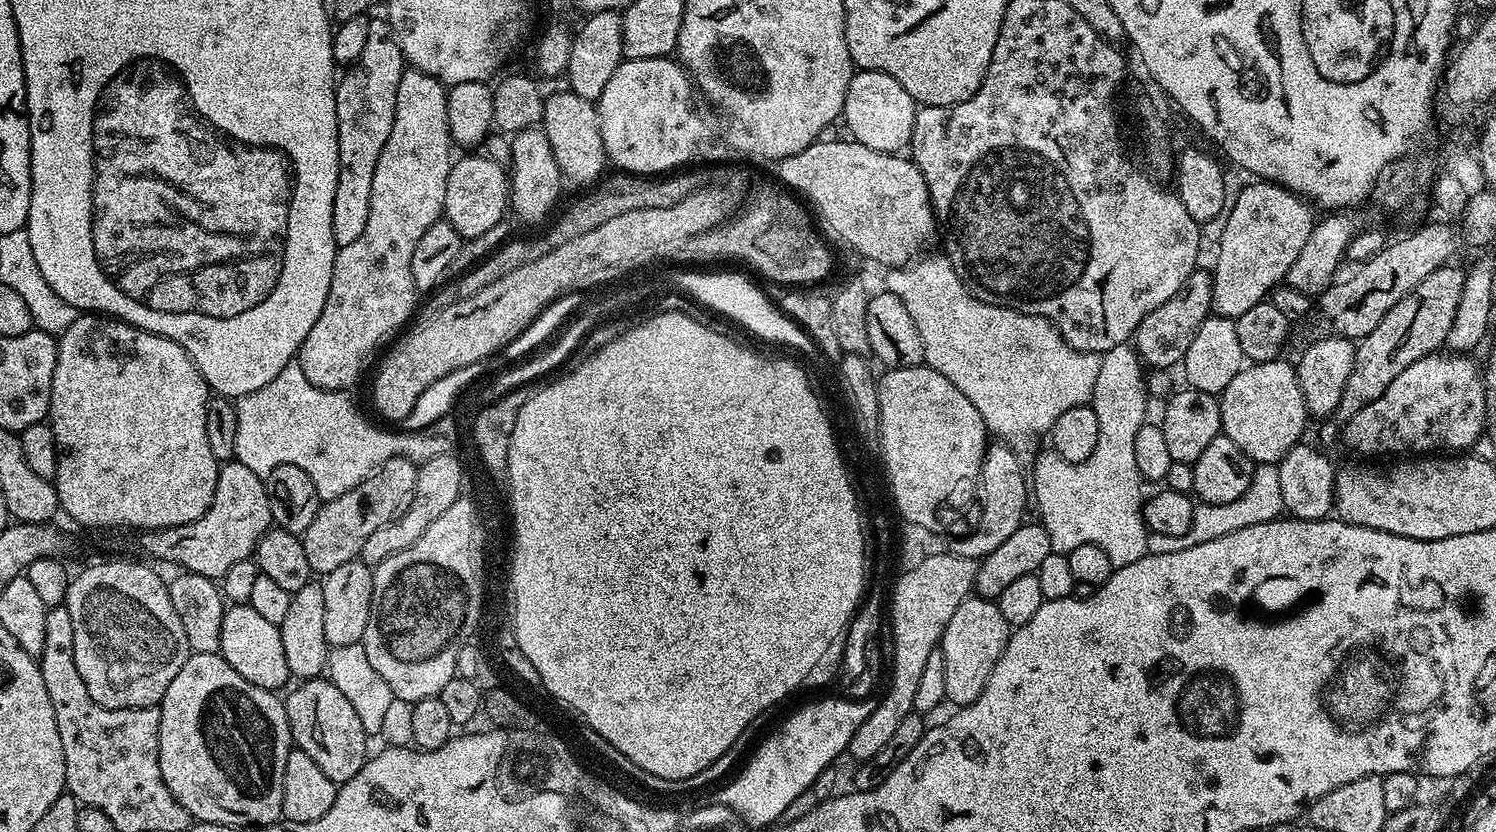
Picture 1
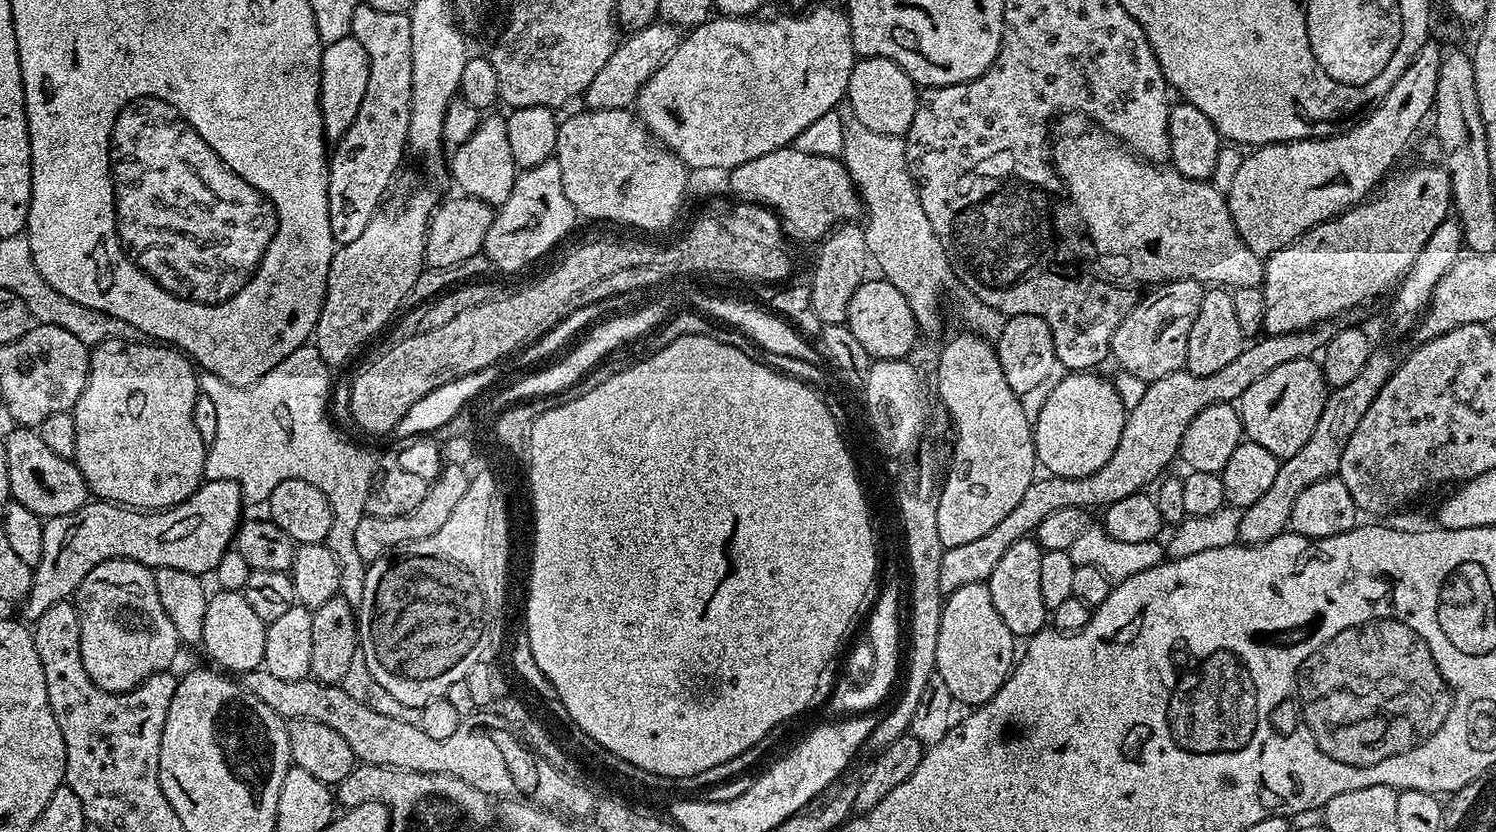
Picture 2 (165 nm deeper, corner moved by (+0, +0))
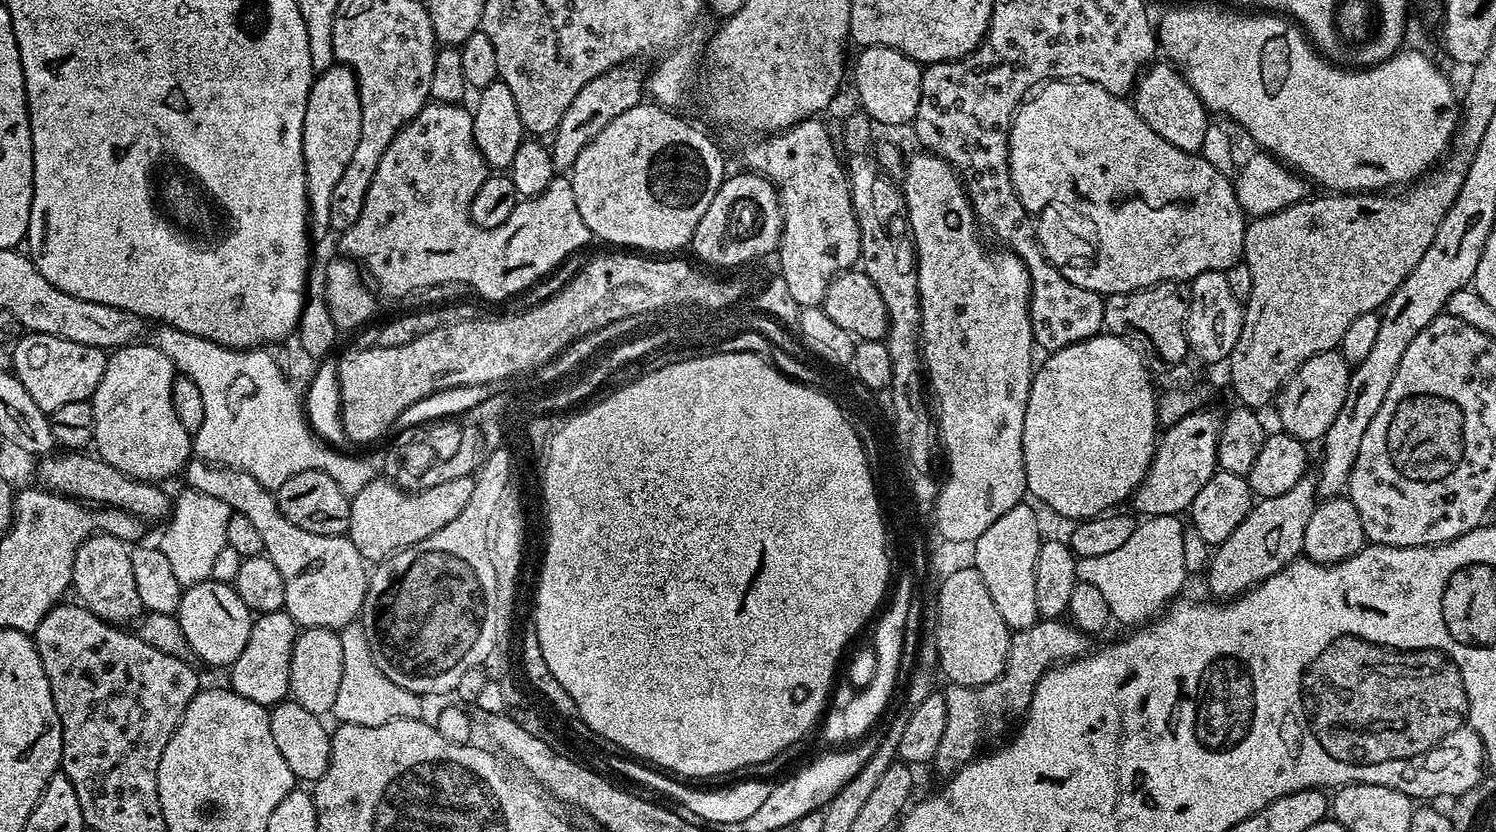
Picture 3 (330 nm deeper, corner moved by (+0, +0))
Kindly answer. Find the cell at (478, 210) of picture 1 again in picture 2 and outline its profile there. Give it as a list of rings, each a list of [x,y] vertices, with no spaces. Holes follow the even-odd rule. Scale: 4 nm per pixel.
[[[485,115],[477,124],[470,138],[459,141],[455,145],[456,153],[450,156],[450,172],[456,184],[465,196],[473,196],[482,202],[499,206],[510,198],[510,190],[514,190],[514,182],[518,169],[514,162],[514,154],[510,154],[510,138],[506,138],[506,119],[501,116]]]

